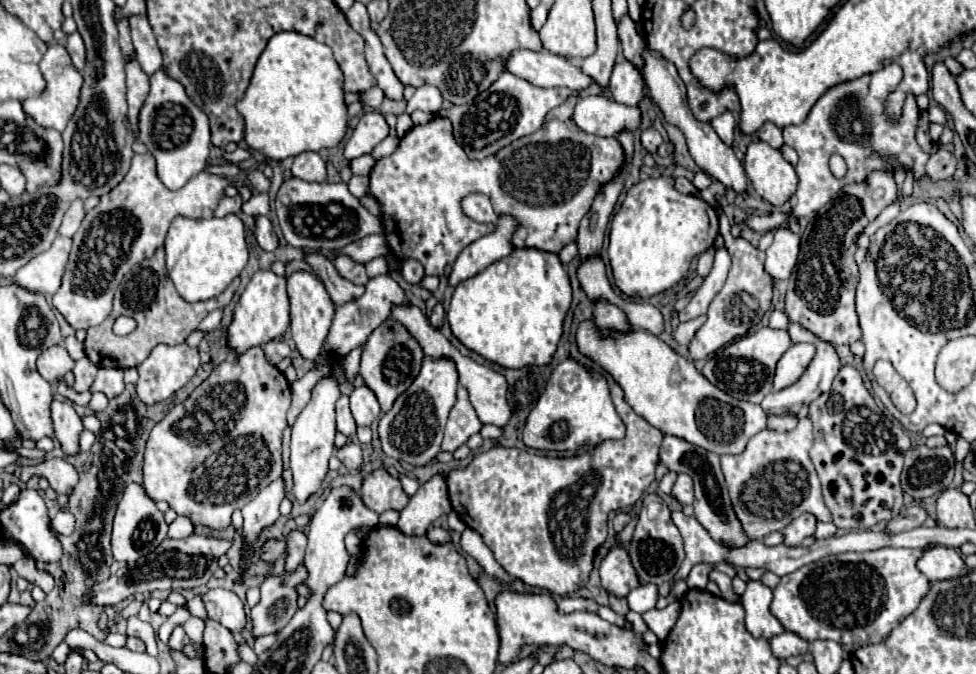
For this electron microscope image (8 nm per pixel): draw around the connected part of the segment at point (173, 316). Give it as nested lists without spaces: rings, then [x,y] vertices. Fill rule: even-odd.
[[[160,246],[160,248],[156,248],[152,258],[142,260],[124,276],[122,284],[116,290],[112,314],[102,324],[88,328],[88,336],[84,340],[86,352],[90,356],[90,348],[94,348],[106,362],[112,362],[112,366],[118,366],[118,368],[138,366],[148,356],[148,352],[152,352],[152,348],[156,344],[182,344],[182,342],[186,342],[186,338],[198,328],[198,324],[212,310],[226,308],[230,304],[238,286],[240,286],[240,278],[236,278],[220,296],[206,300],[206,304],[186,302],[176,292],[172,280],[168,280],[168,270],[164,264],[164,246]],[[118,314],[134,316],[138,322],[138,328],[128,336],[116,336],[112,332],[112,324],[114,324],[114,318]]]

